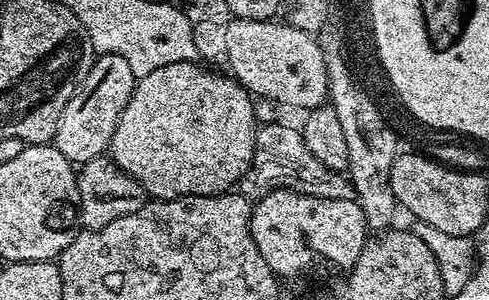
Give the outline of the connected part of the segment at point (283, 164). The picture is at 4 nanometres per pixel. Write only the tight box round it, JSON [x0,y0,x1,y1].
[241,124,355,200]

